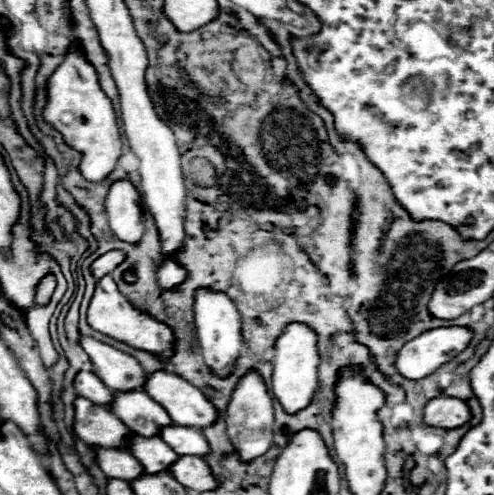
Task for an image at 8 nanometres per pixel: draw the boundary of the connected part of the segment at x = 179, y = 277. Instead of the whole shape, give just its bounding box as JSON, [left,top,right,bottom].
[156,257,186,289]

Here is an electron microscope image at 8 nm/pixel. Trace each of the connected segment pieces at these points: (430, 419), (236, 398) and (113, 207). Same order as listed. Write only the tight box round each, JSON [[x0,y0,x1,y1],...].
[[424,395,472,429],[226,369,274,461],[106,179,146,243]]

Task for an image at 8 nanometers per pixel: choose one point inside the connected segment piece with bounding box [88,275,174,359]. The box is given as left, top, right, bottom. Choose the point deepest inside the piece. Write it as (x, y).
(110, 312)

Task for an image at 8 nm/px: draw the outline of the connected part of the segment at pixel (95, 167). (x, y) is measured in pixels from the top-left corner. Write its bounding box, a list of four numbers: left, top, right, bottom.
[44,53,122,181]

